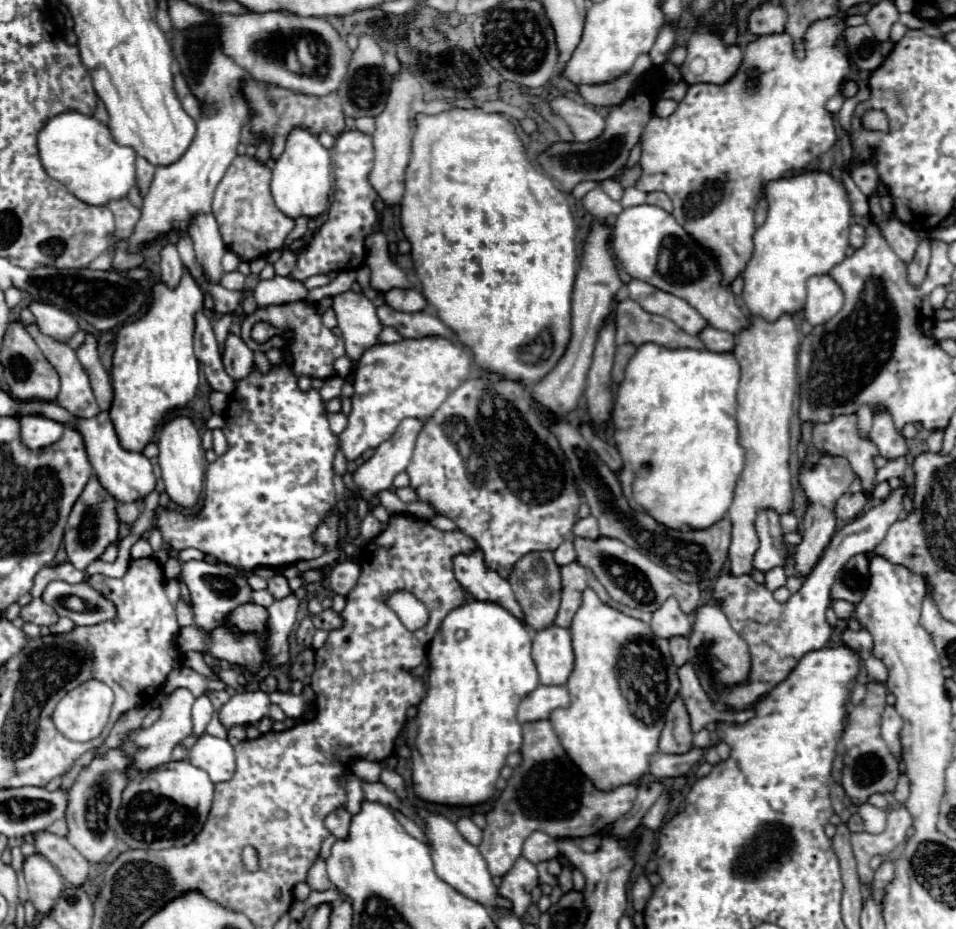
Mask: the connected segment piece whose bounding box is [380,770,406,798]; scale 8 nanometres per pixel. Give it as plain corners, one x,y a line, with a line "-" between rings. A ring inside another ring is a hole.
384,770
382,772
382,776
380,776
380,782
386,786
386,788
390,788
390,790
394,790
400,798
404,798
404,780
394,772
394,770

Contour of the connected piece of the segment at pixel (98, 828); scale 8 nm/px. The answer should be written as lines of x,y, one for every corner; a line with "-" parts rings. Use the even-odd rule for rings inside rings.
114,748
102,756
96,756
88,768
84,768
78,776
78,780
72,784
68,792
68,810
66,810
66,822
68,822
68,842
90,862
98,864
102,862
110,850
116,846
116,824
118,824
118,808
120,808
120,796
122,790
128,784
126,766
130,766
130,756
124,754
120,748

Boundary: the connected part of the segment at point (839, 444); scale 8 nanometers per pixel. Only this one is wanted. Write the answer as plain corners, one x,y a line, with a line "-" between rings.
856,414
838,416
830,424
814,428
814,442
820,452
832,452
834,456
846,456
854,474
862,480
862,488
872,494
872,480
876,476
874,456
878,456
872,440
864,440
856,432

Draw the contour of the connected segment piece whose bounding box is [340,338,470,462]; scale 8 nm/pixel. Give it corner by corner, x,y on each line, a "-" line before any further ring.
422,338
422,340
402,340
396,344
376,344
364,352
360,358
356,378
354,378
354,398
352,412
348,414
348,428
340,434
340,448
348,462
360,458
366,450
378,448
408,416
430,418
432,412
464,382
470,378
470,358
468,354
450,340
444,338

